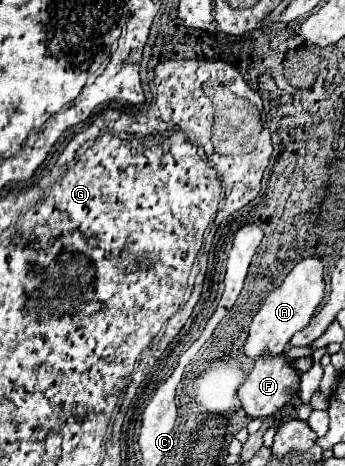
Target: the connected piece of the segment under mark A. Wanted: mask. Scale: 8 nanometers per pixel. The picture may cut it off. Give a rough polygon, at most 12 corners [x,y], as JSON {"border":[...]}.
{"border":[[306,257],[260,305],[244,355],[286,351],[324,299],[324,263]]}

